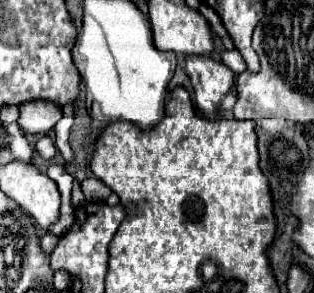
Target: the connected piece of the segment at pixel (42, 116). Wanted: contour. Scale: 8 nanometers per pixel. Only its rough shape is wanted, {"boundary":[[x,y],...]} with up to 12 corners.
{"boundary":[[47,100],[19,106],[19,128],[27,134],[49,134],[63,116]]}

